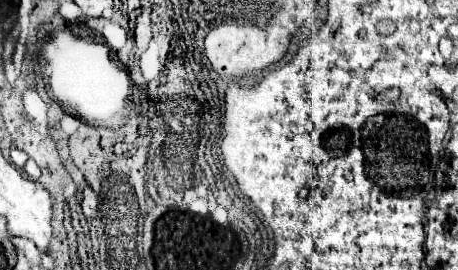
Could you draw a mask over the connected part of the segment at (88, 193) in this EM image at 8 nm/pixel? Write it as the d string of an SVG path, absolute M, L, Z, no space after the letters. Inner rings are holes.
M87 185L83 189L83 199L81 199L81 211L85 217L93 217L97 213L97 203L99 203L99 197L97 193Z

